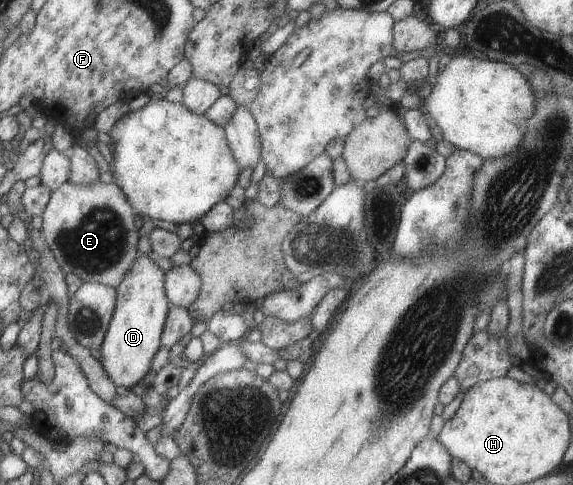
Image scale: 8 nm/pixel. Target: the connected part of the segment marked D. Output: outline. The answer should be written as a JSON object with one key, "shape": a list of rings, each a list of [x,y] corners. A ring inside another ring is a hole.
{"shape":[[[139,254],[115,288],[115,312],[112,313],[102,345],[99,363],[114,386],[131,389],[150,369],[170,307],[165,297],[165,272],[150,255]]]}

